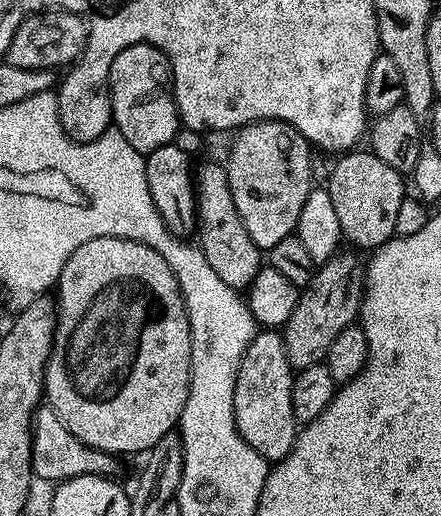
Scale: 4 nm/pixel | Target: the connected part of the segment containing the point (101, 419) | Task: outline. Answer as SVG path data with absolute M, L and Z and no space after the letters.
M98 238L89 240L89 244L81 244L81 248L77 248L77 252L69 256L57 283L58 290L57 310L61 317L55 324L55 343L51 346L47 371L43 377L46 405L59 417L61 424L65 424L65 428L69 428L69 432L73 432L77 440L89 444L89 448L116 456L150 452L157 440L161 440L161 436L172 433L178 427L191 383L191 325L175 273L171 271L166 260L144 242L134 242L128 238Z

